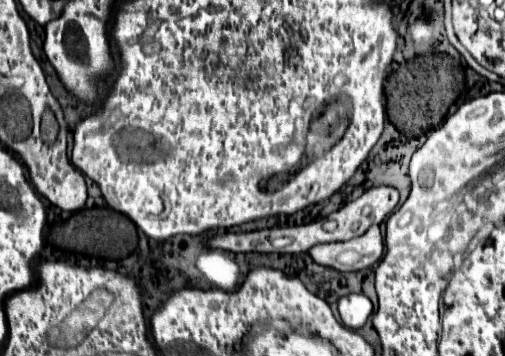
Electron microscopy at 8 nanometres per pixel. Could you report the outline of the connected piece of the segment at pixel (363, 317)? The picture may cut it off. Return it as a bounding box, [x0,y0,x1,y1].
[338,294,372,330]

